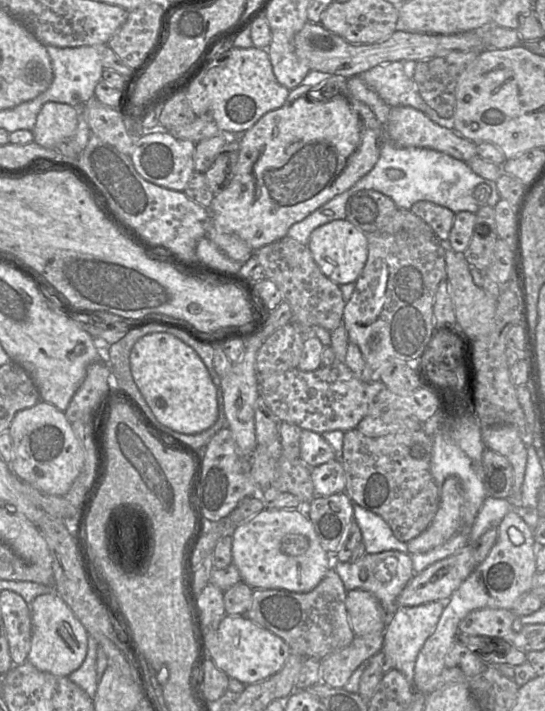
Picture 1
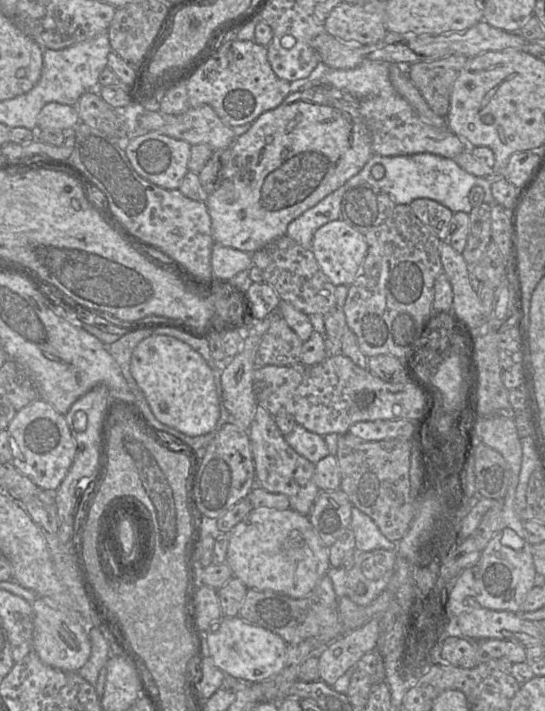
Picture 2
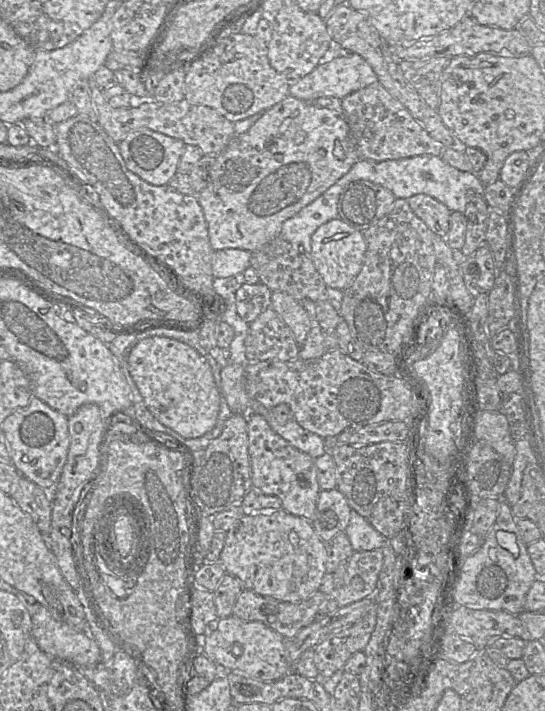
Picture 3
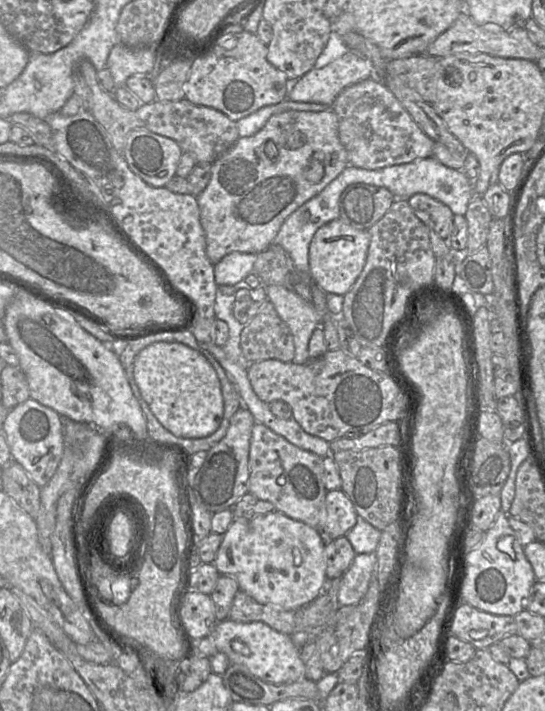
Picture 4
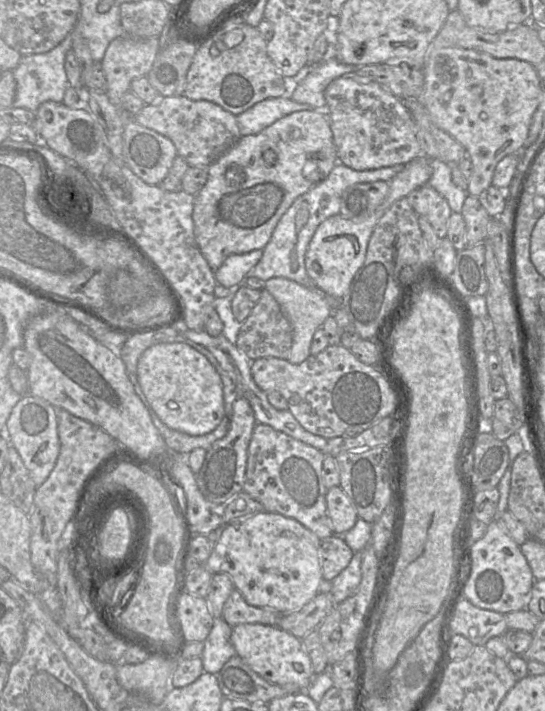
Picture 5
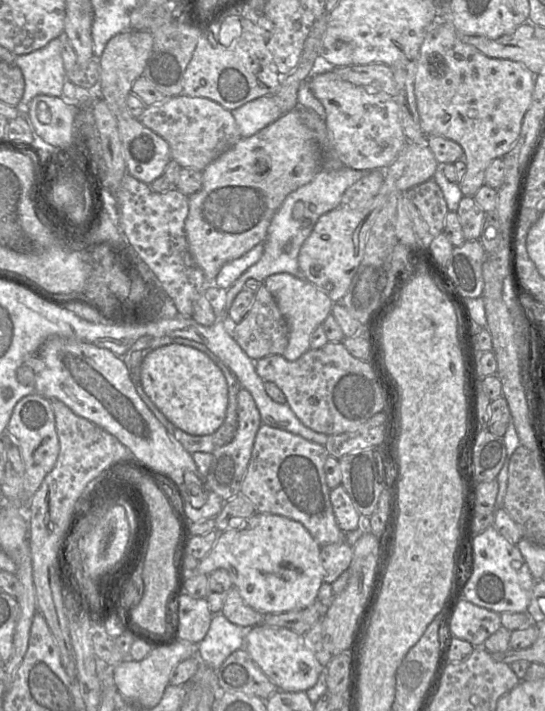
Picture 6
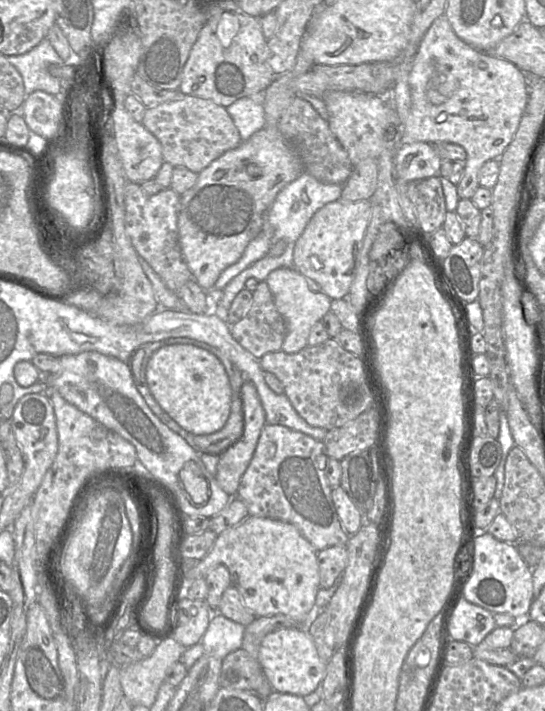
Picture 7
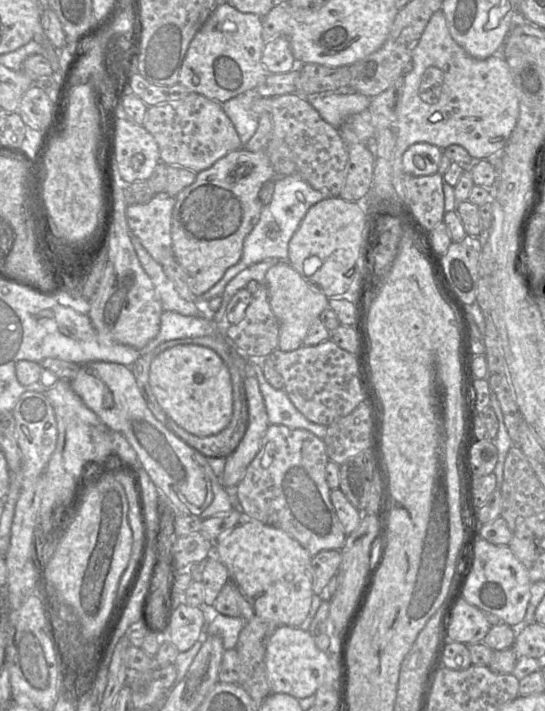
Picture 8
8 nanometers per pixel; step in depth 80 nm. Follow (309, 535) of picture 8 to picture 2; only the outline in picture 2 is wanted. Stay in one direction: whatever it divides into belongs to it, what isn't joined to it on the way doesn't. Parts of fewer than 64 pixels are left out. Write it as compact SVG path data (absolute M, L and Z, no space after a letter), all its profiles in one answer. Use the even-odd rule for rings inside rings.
M261 405L256 406L248 436L255 467L256 485L270 493L286 495L291 509L309 516L320 492L315 483L315 464L294 451L277 427L274 416Z

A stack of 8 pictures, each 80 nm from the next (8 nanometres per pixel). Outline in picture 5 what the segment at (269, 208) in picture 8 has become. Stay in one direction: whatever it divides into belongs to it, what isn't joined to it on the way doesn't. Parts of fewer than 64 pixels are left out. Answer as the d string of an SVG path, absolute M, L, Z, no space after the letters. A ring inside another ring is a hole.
M338 161L325 179L295 199L278 221L263 250L256 249L245 254L232 254L225 258L221 266L215 271L217 284L231 289L232 286L245 286L249 277L256 277L262 281L273 277L283 277L312 288L313 282L311 282L305 267L305 254L317 227L328 217L340 213L343 192L357 183L379 180L389 182L403 168L404 165L394 165L358 171Z

